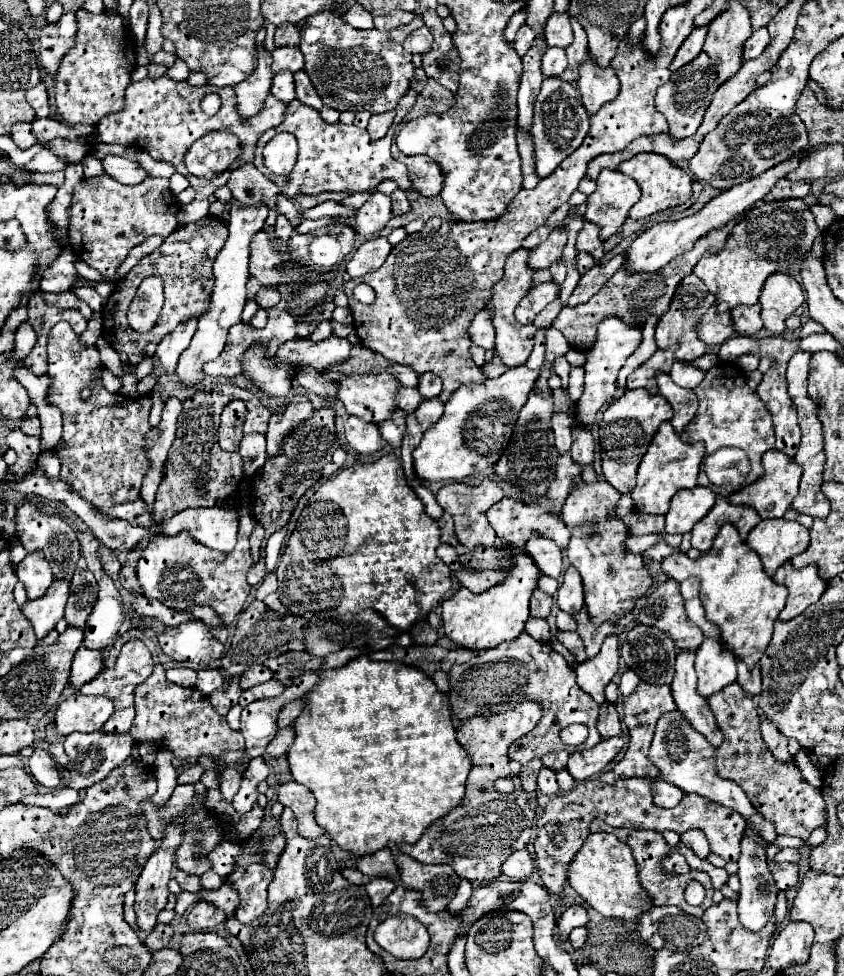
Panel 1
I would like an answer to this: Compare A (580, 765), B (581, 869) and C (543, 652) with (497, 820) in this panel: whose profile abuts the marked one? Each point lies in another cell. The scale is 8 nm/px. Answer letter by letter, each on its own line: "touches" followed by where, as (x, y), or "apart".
A: apart
B: apart
C: touches (509, 709)

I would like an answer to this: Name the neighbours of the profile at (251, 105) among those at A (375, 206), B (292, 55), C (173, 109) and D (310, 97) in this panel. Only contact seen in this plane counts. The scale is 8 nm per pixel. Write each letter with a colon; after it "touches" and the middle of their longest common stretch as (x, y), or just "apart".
A: apart
B: touches (271, 64)
C: touches (238, 112)
D: apart

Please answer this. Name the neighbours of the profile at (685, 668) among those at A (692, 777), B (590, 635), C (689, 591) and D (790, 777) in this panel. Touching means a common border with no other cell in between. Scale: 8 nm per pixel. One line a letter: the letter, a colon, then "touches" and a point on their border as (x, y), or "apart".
A: touches (696, 729)
B: apart
C: apart
D: touches (716, 723)

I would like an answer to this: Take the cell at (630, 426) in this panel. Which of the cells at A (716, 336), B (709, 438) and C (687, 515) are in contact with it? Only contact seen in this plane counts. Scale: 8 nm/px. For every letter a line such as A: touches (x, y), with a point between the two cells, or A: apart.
A: apart
B: apart
C: apart

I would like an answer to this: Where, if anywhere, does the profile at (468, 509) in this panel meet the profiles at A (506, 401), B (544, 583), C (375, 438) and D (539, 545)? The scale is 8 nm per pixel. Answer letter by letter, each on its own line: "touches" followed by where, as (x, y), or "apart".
A: touches (464, 478)
B: apart
C: apart
D: apart

